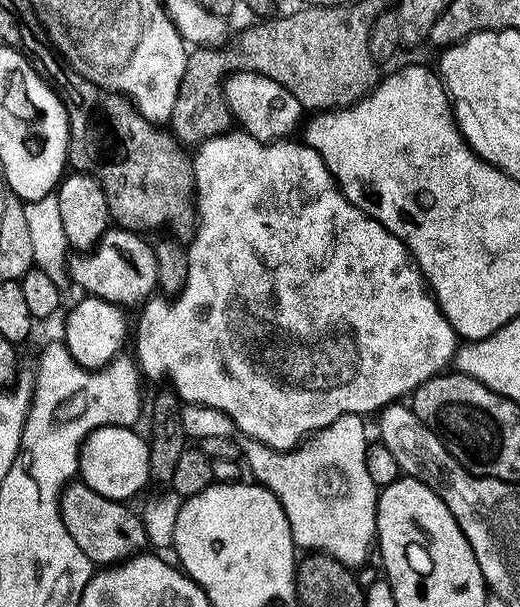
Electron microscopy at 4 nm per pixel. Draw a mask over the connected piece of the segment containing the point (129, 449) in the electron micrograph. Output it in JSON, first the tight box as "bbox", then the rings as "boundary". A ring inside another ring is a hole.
{"bbox":[79,428,151,502],"boundary":[[[100,428],[91,432],[84,447],[80,449],[79,479],[90,490],[121,502],[132,502],[132,499],[148,486],[151,481],[151,450],[149,441],[131,428]]]}

